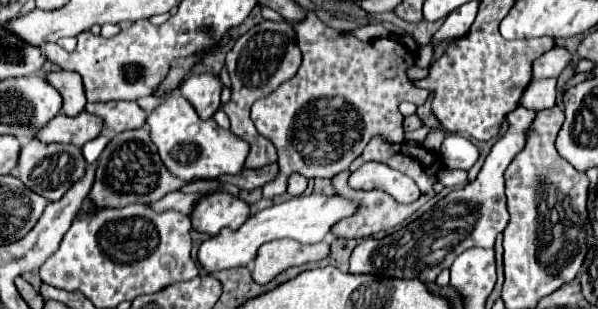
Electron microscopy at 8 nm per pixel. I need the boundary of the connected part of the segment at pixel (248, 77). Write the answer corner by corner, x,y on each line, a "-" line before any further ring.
263,20
261,24
249,28
233,44
233,48
227,52
225,66
227,66
229,78
231,78
231,100
227,104
221,104
221,108
231,120
231,132
251,144
251,152
249,152
249,156
245,160
245,168
263,168
263,166
273,164
277,160
275,146
271,144
271,140
263,138
255,130
255,126
253,126
253,122
249,118
249,110
251,110
255,100
269,96
285,80
293,78
299,64
301,64
301,52
297,48
295,32
293,32
289,22

